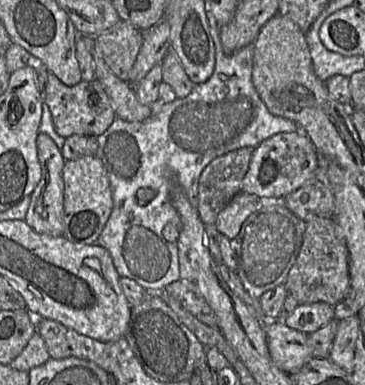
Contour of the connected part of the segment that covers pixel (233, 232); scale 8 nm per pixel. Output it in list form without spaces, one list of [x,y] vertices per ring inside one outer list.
[[[240,192],[219,213],[214,226],[230,241],[239,234],[244,221],[259,210],[260,197]]]

